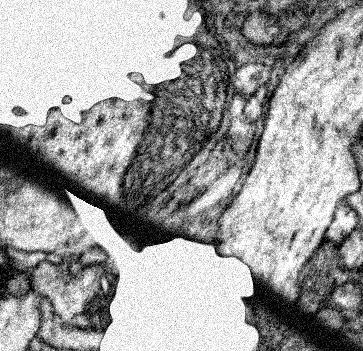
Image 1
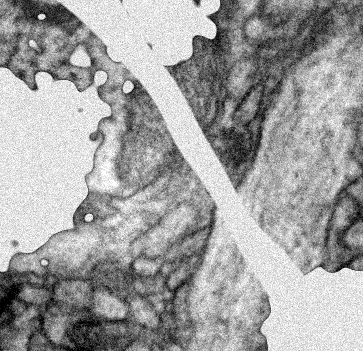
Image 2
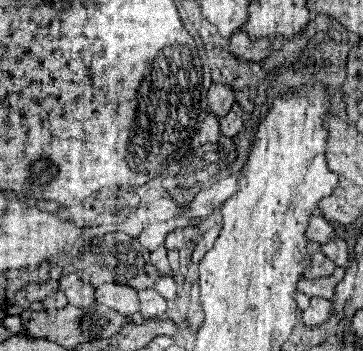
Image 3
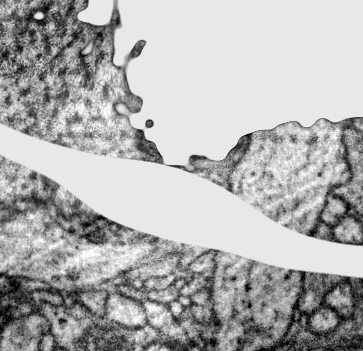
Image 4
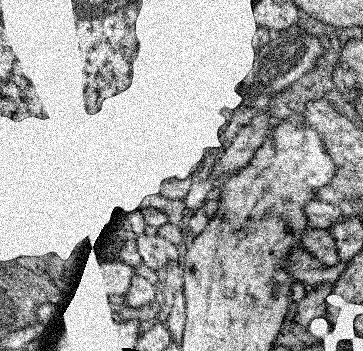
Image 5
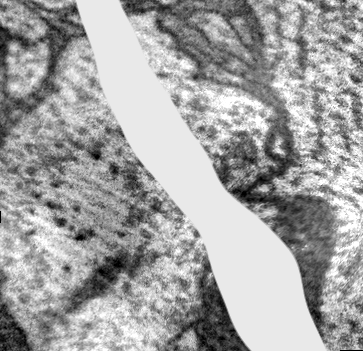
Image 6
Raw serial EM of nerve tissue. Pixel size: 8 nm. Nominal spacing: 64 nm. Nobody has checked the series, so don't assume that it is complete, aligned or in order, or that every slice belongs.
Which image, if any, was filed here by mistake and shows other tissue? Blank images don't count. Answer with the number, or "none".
6

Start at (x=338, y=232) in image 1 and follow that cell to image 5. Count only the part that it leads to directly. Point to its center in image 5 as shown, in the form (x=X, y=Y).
(x=324, y=216)

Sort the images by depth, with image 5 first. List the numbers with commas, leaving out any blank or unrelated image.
5, 3, 2, 4, 1

